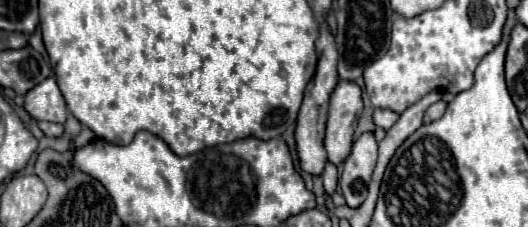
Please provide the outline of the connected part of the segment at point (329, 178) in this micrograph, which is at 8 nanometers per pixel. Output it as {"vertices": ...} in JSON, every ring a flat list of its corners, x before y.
{"vertices":[[327,163,325,165,325,171,323,171,323,187,329,195,335,193,335,187,337,187,337,179,339,179,339,173,337,173,337,167,333,163]]}

